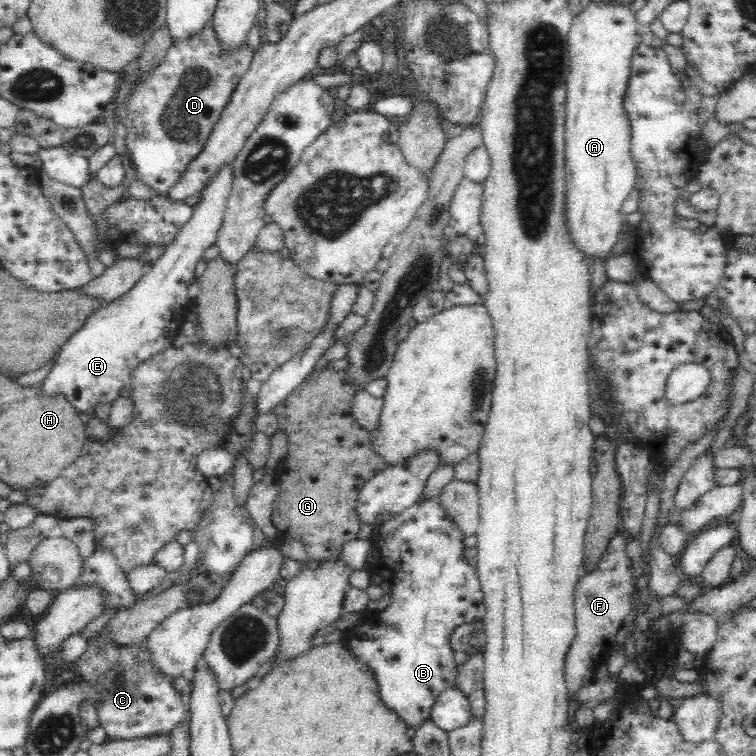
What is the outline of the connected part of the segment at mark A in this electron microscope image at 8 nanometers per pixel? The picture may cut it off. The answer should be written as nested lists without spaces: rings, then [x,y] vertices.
[[[590,2],[582,14],[573,17],[567,38],[571,61],[565,98],[564,226],[569,239],[583,256],[591,260],[591,264],[594,264],[594,260],[606,262],[613,254],[624,224],[620,209],[635,186],[636,167],[631,160],[631,128],[622,103],[630,76],[632,54],[641,42],[639,27],[635,14],[628,6],[608,3],[594,5]]]

